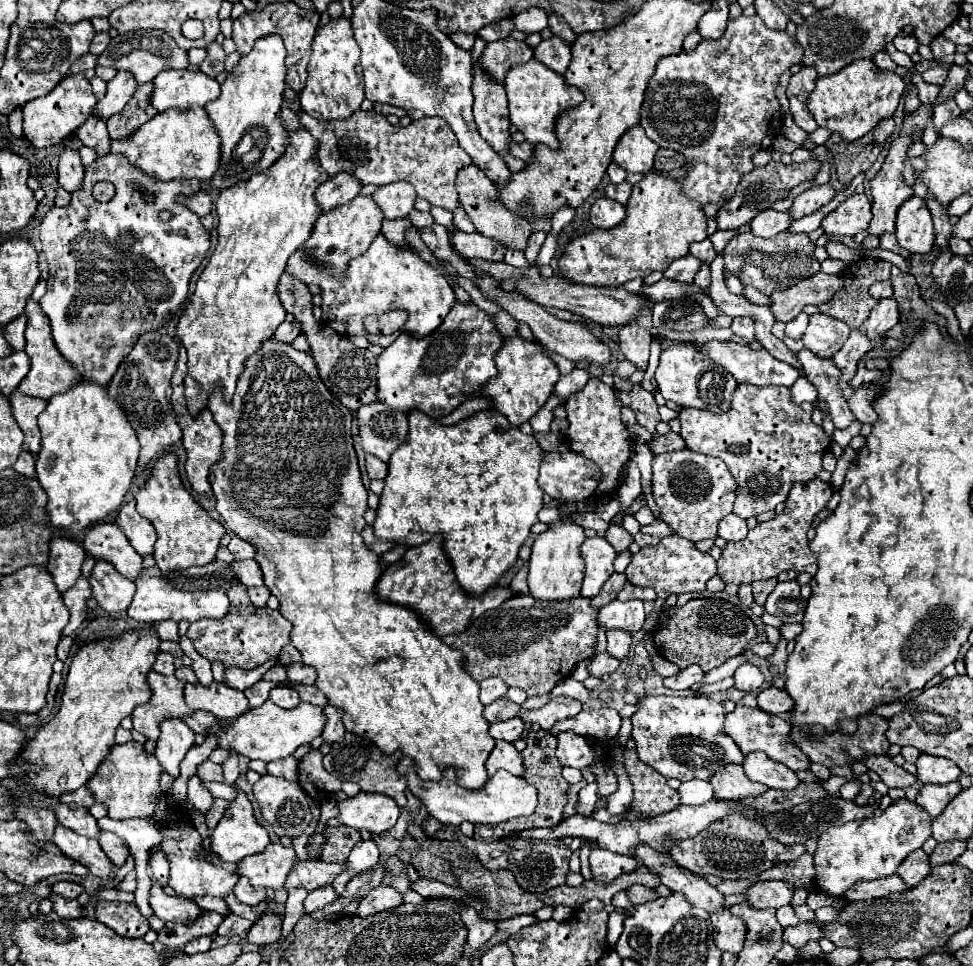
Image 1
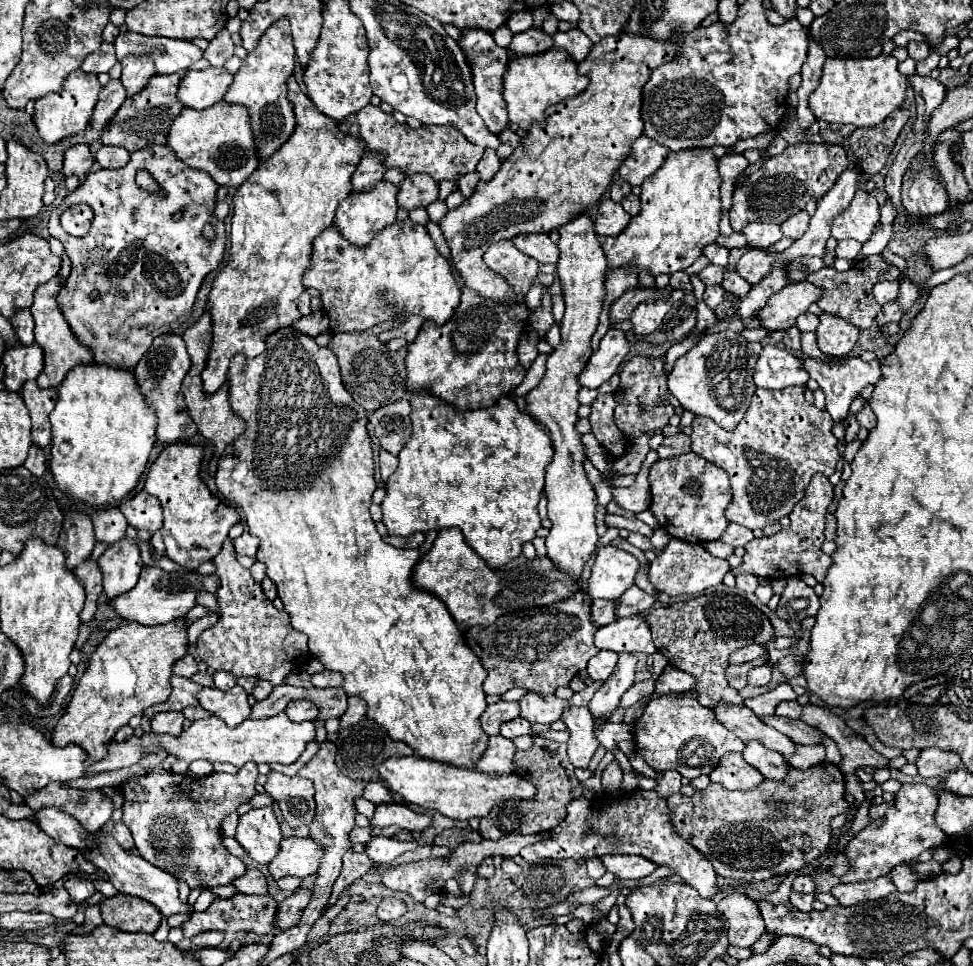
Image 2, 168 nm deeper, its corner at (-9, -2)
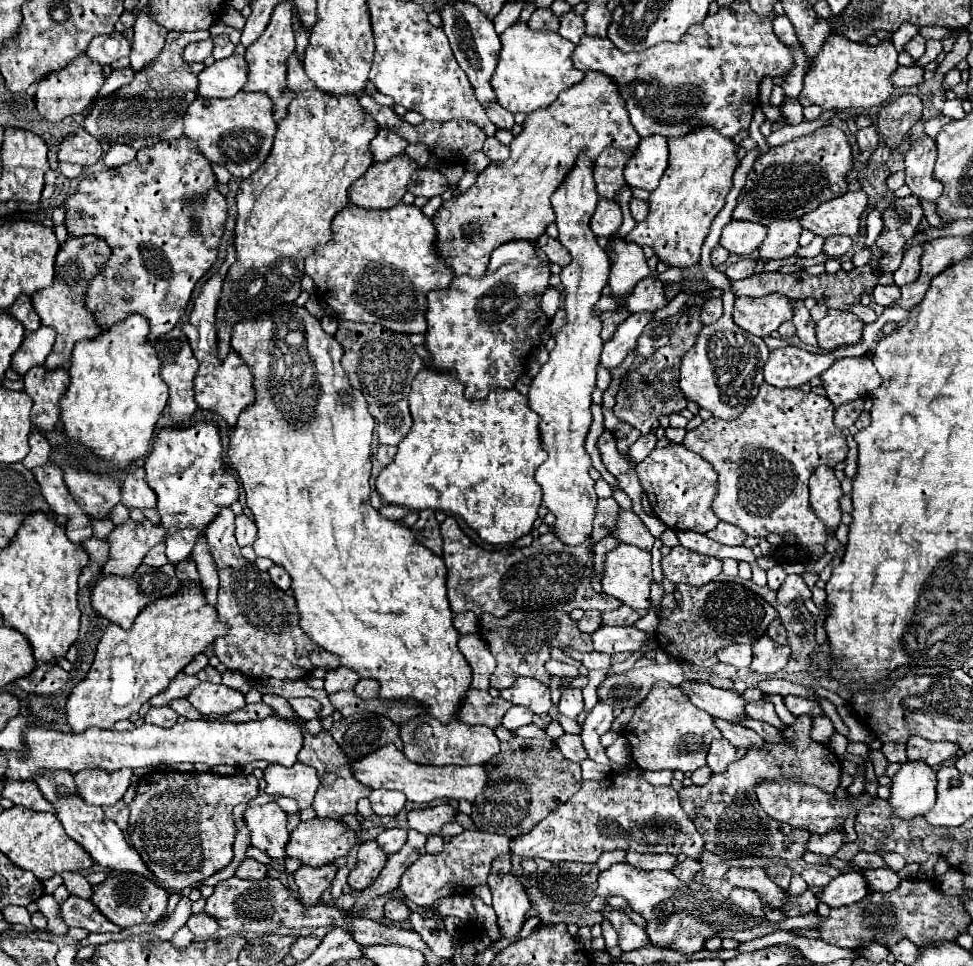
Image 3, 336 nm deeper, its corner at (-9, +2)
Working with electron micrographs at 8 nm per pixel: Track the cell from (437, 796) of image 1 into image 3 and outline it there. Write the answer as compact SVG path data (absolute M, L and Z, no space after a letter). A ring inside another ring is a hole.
M384 745L382 749L378 749L378 753L370 753L364 759L356 761L354 777L358 777L358 781L362 781L372 789L402 791L406 799L412 803L430 803L434 799L454 799L454 801L474 803L478 793L482 793L488 783L488 771L484 765L466 765L466 767L420 765L408 761L406 755L396 749L396 745Z

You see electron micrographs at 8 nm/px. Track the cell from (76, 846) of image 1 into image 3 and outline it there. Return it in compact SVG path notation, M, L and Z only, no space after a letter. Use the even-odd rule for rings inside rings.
M6 781L4 797L14 805L22 805L36 813L56 813L54 805L40 793L38 785L32 781Z

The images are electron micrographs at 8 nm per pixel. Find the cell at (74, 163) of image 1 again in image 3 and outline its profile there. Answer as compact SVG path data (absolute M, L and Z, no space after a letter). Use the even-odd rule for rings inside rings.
M80 129L74 135L68 135L62 141L60 151L58 151L58 161L78 163L82 167L94 165L100 157L102 157L100 141L96 137L92 137L90 133L86 133L84 129Z

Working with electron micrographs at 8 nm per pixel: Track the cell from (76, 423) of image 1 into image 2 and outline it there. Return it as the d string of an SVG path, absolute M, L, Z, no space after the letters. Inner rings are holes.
M78 365L68 373L58 387L58 401L50 413L52 423L52 459L50 469L62 491L76 501L88 505L112 505L124 499L136 485L146 469L150 451L156 441L156 413L146 403L134 381L134 373L128 369L114 369L112 365Z

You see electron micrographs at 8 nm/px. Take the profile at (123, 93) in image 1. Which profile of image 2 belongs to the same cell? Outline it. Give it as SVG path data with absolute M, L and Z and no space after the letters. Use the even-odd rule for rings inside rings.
M126 57L126 61L122 61L120 81L124 83L128 95L140 93L152 75L154 75L154 65L150 65L150 59L146 57Z

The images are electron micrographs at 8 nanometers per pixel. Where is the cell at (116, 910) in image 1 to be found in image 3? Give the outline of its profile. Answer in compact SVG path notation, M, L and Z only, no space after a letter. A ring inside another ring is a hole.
M108 873L108 879L94 887L94 897L90 901L118 927L132 927L138 923L158 921L166 913L168 893L162 893L162 889L152 881L146 881L146 877L118 877L118 873Z

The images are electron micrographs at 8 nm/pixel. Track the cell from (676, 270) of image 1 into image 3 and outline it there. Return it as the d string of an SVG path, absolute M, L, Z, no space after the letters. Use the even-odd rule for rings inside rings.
M740 259L740 261L732 263L732 265L724 271L724 275L726 275L728 279L746 279L746 277L754 275L754 265L756 265L756 261L752 261L752 259Z

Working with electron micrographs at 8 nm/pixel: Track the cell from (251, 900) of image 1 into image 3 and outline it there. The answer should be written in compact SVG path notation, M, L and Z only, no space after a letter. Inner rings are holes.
M246 857L246 859L240 863L240 867L236 869L236 877L240 877L240 879L250 879L250 881L264 879L264 877L266 877L266 865L262 865L262 863Z

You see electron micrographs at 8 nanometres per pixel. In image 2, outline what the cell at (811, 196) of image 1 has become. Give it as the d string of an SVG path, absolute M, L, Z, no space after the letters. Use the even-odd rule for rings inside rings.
M800 211L800 213L796 213L794 217L786 219L786 221L780 225L784 237L788 237L788 239L798 239L798 237L802 237L802 235L806 233L806 229L808 229L808 221L810 221L810 217L808 217L806 211Z

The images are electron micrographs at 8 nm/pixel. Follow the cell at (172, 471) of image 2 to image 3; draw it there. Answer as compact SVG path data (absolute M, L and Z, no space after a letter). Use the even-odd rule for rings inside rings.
M202 421L188 429L162 429L154 441L152 453L146 457L144 471L148 485L158 495L156 509L166 529L166 555L170 563L176 565L190 557L198 537L220 509L238 501L240 487L236 479L224 471L218 427Z

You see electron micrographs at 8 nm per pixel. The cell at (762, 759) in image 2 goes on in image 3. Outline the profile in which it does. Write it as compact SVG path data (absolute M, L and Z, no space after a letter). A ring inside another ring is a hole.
M716 721L718 727L722 729L722 735L734 745L734 747L742 747L742 749L750 749L750 747L762 747L766 741L752 729L742 727L742 725L730 725L728 721Z

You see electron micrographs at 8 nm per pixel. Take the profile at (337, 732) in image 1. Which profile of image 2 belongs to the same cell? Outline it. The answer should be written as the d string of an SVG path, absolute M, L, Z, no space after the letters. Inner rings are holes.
M348 697L348 709L340 719L340 727L356 725L364 717L366 717L366 703L360 697Z

